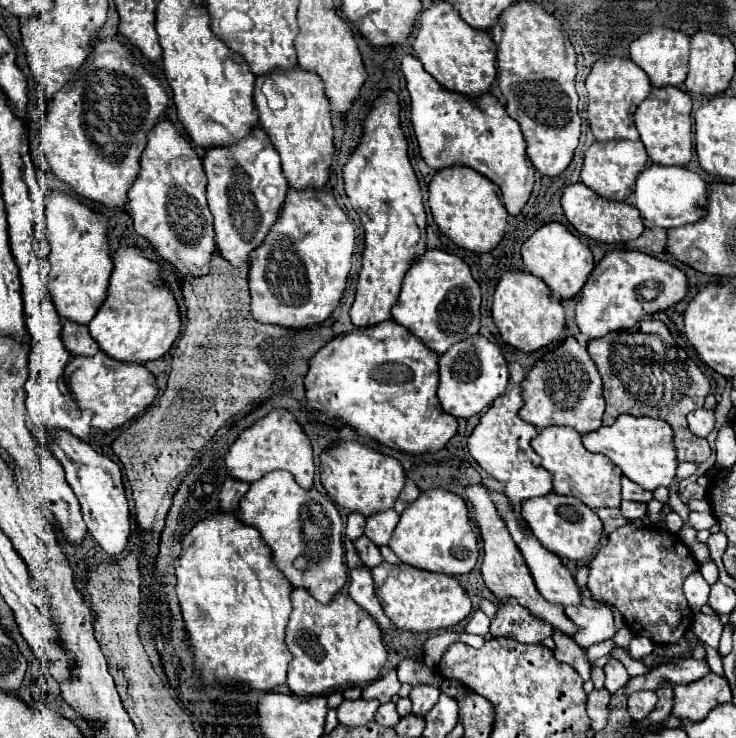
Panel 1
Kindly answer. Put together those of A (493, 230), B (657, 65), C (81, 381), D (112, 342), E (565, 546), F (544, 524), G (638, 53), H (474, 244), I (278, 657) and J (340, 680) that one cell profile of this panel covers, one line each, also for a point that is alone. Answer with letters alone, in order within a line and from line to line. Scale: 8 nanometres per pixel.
A H
B G
C
D
E F
I
J

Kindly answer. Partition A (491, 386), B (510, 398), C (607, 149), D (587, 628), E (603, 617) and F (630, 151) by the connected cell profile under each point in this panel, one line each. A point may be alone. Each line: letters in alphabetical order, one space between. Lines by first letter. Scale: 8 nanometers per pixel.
A
B
C F
D E

